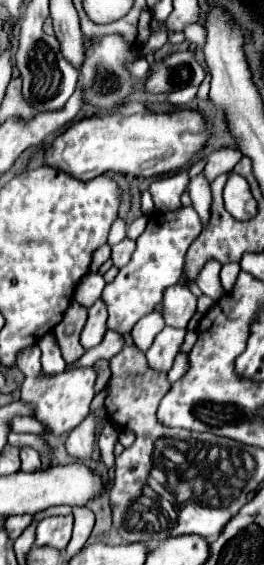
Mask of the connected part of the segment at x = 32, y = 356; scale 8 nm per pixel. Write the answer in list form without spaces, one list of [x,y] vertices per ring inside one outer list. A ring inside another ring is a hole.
[[[38,345],[26,347],[16,355],[16,365],[18,369],[26,375],[26,381],[22,383],[22,401],[30,403],[34,417],[48,427],[50,435],[62,435],[72,431],[76,425],[84,421],[84,417],[90,411],[90,403],[94,399],[94,381],[96,381],[96,371],[92,367],[86,369],[74,369],[74,371],[64,371],[54,377],[40,377],[40,361],[38,361]]]

